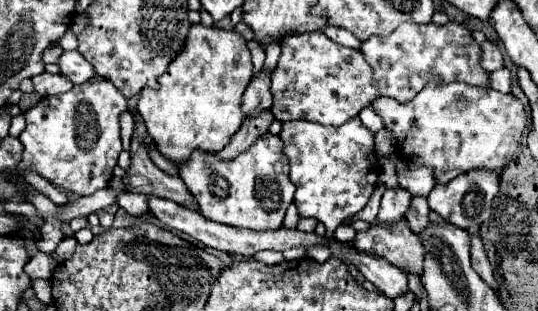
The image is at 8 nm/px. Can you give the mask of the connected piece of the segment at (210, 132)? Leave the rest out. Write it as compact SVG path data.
M202 23L192 25L180 55L160 75L160 87L144 87L140 93L138 111L158 151L174 163L182 163L194 149L216 153L228 145L244 119L240 103L252 71L246 39L238 31L204 27Z

